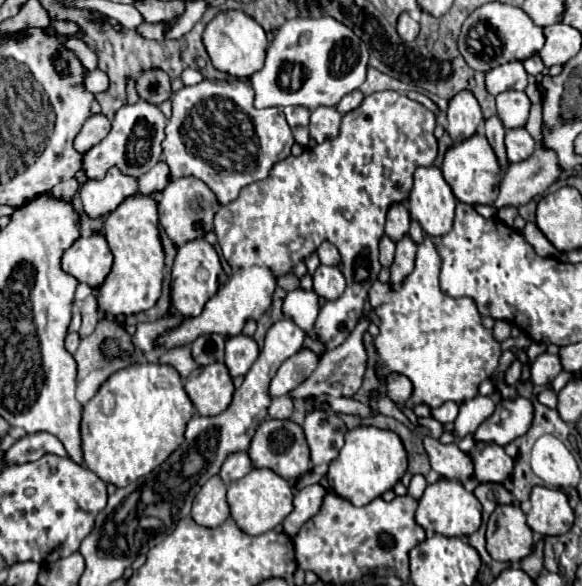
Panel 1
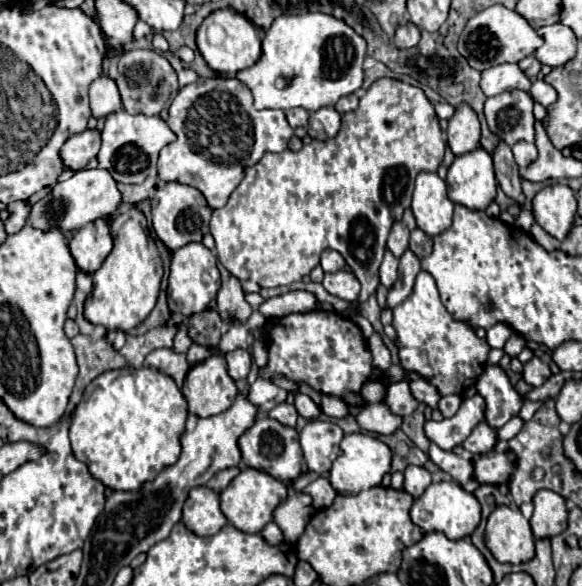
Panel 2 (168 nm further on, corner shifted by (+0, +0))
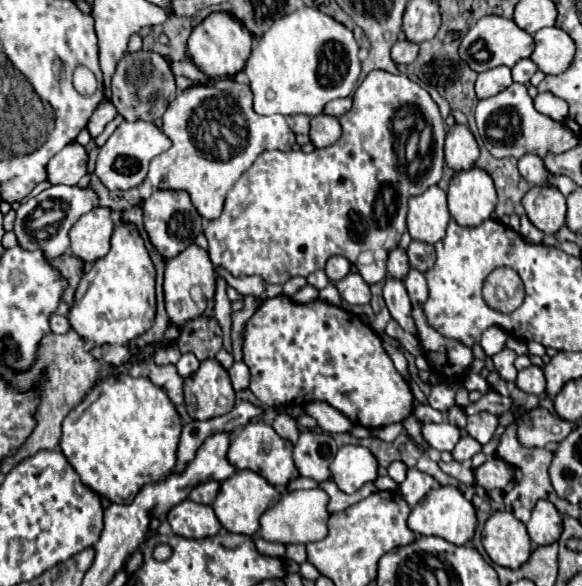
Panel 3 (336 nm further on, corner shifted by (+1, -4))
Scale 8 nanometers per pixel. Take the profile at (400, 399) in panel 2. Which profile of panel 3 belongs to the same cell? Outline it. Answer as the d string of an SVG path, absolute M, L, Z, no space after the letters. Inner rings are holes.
M286 296L264 300L244 328L244 364L250 368L250 390L262 404L272 408L280 404L306 406L308 402L320 400L338 408L352 424L364 428L382 428L402 422L414 410L410 386L402 374L396 372L376 332L366 326L360 316L348 314L322 300L312 304L296 304Z

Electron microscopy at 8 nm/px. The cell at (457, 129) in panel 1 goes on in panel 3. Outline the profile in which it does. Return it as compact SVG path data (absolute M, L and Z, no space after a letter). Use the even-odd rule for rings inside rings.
M454 124L450 128L450 132L446 134L444 154L446 154L446 164L456 172L474 166L480 152L478 152L476 138L472 136L468 126Z

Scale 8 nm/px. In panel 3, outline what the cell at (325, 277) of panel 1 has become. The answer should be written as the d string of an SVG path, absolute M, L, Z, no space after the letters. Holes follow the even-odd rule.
M350 272L346 278L338 280L336 288L340 292L340 298L348 304L368 304L370 302L370 288L366 282L362 282L362 276L356 272Z

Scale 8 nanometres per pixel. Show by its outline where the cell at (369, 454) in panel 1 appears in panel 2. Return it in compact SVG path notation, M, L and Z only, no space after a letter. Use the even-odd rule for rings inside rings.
M347 434L341 440L339 448L341 448L341 456L335 458L333 468L331 468L331 476L329 476L337 494L357 494L361 490L369 490L373 486L379 486L383 476L391 468L389 448L371 434Z

